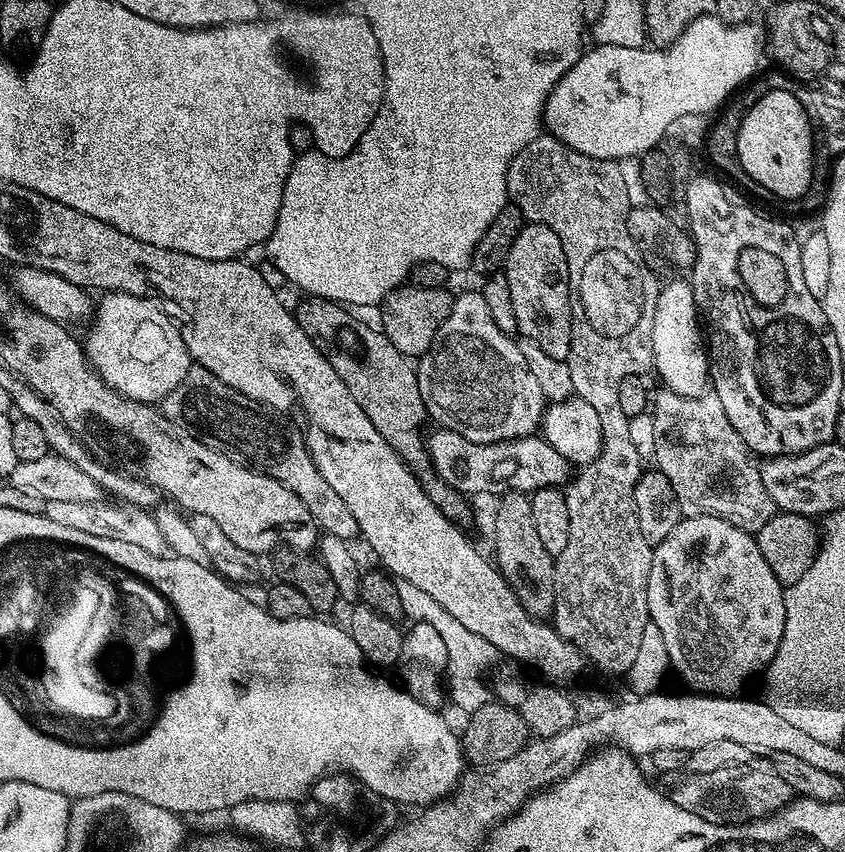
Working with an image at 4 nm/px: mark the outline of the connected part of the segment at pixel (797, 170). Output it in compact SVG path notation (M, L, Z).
M776 88L773 92L758 97L756 105L748 113L743 113L735 136L737 156L745 167L746 174L761 189L764 187L772 196L781 196L785 202L806 195L814 184L812 183L813 121L810 119L805 101L801 97L800 100L794 93L787 92L784 88Z

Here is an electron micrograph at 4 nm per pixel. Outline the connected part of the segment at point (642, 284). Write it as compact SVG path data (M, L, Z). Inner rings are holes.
M541 134L535 140L529 142L510 162L508 173L506 174L506 190L508 191L511 207L518 209L524 215L527 223L550 226L550 230L554 230L554 234L558 234L558 242L562 242L562 254L566 254L566 266L568 267L568 286L572 289L574 304L579 315L580 312L584 315L584 320L576 318L572 321L572 341L570 342L567 359L570 366L570 379L574 381L575 395L581 400L590 402L600 413L604 414L600 417L604 433L611 433L612 428L626 427L627 424L630 424L630 417L622 414L622 409L618 406L618 382L622 382L622 378L644 376L647 373L647 368L649 371L653 367L654 310L658 302L661 285L656 284L656 276L648 269L649 261L646 259L645 253L641 252L640 247L634 242L634 238L630 238L628 233L628 209L630 205L626 198L626 182L622 182L622 170L619 163L614 160L599 160L598 158L590 158L586 154L578 154L578 150L566 146L557 136Z

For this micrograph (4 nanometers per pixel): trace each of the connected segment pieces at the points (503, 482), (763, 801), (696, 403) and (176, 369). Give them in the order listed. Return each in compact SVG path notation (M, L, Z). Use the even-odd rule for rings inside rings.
M437 427L426 436L428 459L440 479L450 487L463 492L465 497L473 498L479 492L503 493L505 490L531 494L553 486L569 483L570 465L554 446L544 440L543 435L523 436L518 440L503 440L493 444L475 444L470 438L452 432L448 428Z
M752 758L742 766L713 770L711 774L693 772L673 784L676 785L670 789L670 795L675 804L715 824L746 824L762 820L787 808L794 799L792 787L768 758Z
M660 390L651 401L651 416L655 467L670 478L685 517L717 516L754 534L776 515L778 509L762 482L753 453L742 442L738 430L730 426L730 418L726 418L726 410L722 410L722 402L715 394L679 396Z
M106 292L99 297L91 317L92 329L82 347L89 364L121 396L155 405L186 378L190 367L188 348L172 321L155 299L125 292Z

